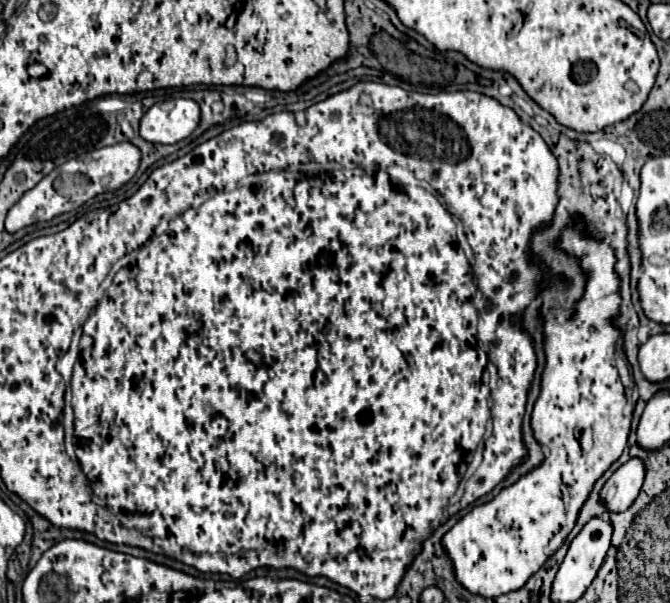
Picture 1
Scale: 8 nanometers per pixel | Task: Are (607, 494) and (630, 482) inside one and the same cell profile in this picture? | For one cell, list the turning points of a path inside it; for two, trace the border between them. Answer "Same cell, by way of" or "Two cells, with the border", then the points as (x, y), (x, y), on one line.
Same cell, by way of (616, 499)

